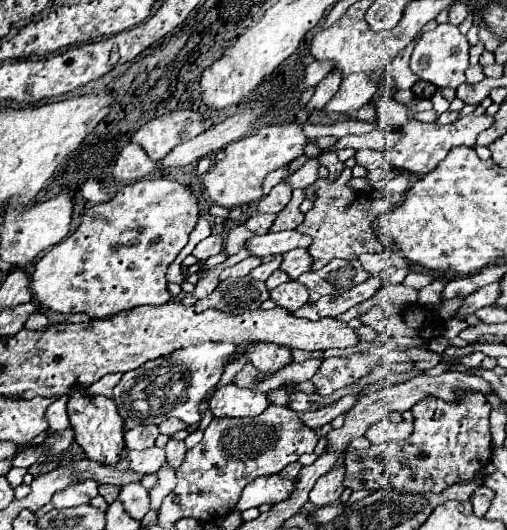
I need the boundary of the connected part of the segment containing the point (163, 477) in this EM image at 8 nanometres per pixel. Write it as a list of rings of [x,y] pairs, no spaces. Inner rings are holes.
[[[166,463],[157,474],[160,479],[158,479],[156,485],[149,490],[149,495],[151,500],[150,509],[154,509],[154,511],[158,513],[164,497],[172,492],[176,485],[176,476],[175,471],[172,471],[172,469],[168,467],[168,463]]]

